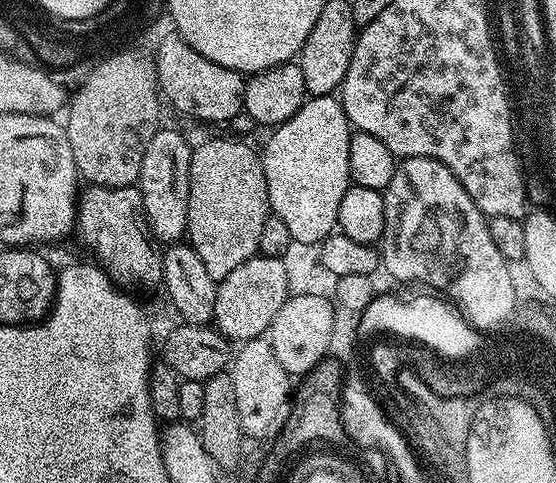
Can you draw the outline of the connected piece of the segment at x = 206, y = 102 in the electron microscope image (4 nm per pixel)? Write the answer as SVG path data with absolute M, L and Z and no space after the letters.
M170 35L159 45L159 54L154 54L156 79L160 94L179 113L187 117L196 117L199 121L223 121L230 123L238 113L243 112L244 74L233 71L229 67L221 67L213 63L213 59L205 59L185 39L178 35Z

